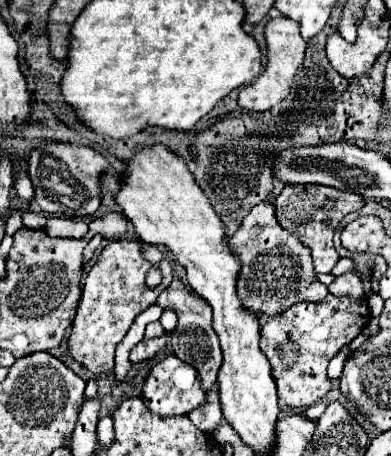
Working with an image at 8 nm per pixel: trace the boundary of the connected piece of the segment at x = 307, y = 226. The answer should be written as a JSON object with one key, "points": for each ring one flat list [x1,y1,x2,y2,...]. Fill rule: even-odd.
{"points":[[286,185,274,201,276,219,282,225,282,229,294,231,306,243,306,247,312,249,312,261,314,261,316,273,330,273,332,271,332,267,338,261,338,253,332,245,334,229,338,227,338,223,344,215,362,209,362,205,364,205,364,201,360,195,338,191,332,187,324,187,324,185],[326,199,334,199,336,205,326,209,322,205]]}

